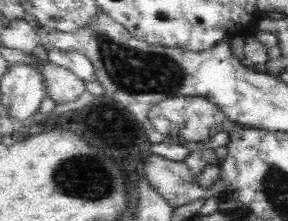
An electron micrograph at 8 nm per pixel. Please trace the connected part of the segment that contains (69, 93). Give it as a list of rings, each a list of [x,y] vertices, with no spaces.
[[[51,61],[43,64],[47,93],[56,104],[73,103],[84,91],[86,81],[75,75],[71,69],[57,65]]]

